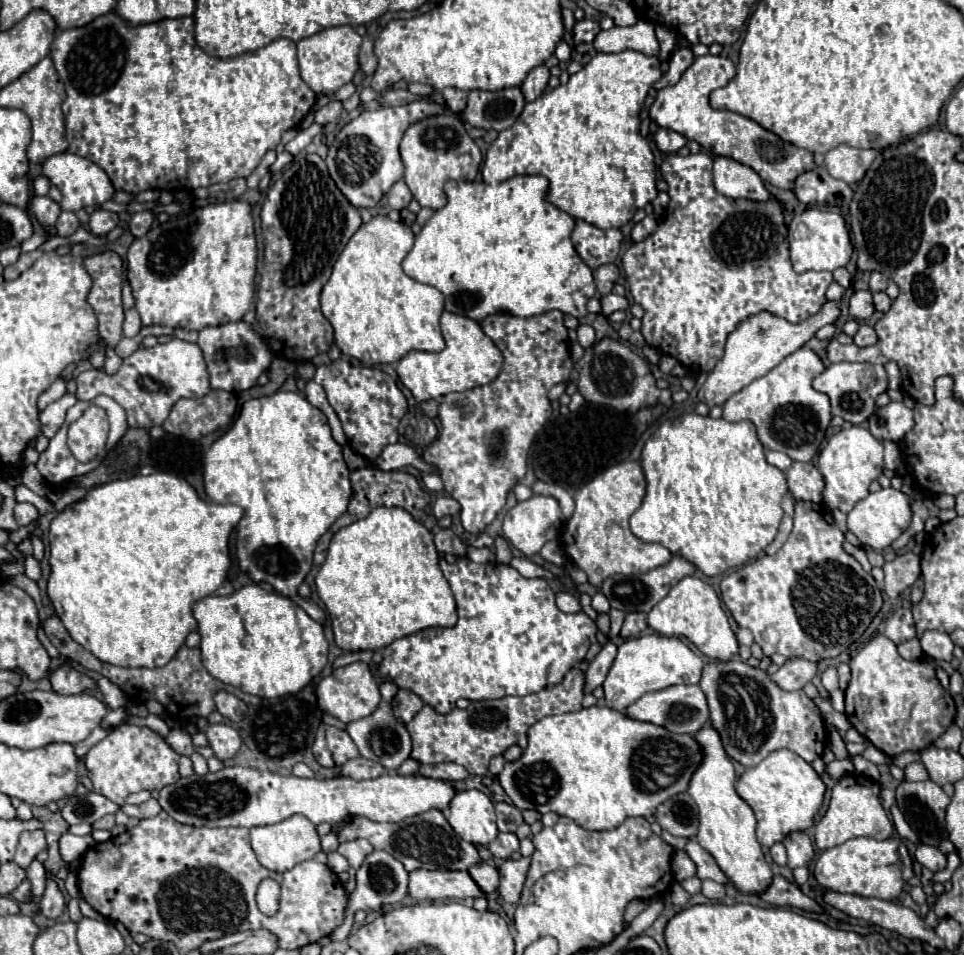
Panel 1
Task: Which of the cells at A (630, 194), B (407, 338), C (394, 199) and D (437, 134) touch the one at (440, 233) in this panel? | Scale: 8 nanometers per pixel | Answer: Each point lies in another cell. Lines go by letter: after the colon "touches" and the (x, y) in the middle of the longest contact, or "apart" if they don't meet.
A: touches (545, 191)
B: touches (416, 279)
C: apart
D: touches (444, 192)

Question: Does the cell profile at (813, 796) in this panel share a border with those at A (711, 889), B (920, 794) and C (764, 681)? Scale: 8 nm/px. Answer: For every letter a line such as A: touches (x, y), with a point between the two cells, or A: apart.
A: apart
B: apart
C: touches (781, 749)

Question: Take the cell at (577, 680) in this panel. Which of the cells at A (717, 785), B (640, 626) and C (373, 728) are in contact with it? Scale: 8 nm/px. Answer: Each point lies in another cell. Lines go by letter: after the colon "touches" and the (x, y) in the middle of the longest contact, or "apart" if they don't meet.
A: apart
B: apart
C: touches (410, 739)

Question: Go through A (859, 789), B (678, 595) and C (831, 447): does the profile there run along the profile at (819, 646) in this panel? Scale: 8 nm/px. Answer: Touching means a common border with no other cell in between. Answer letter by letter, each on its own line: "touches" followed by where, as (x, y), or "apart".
A: apart
B: touches (722, 604)
C: touches (825, 507)

